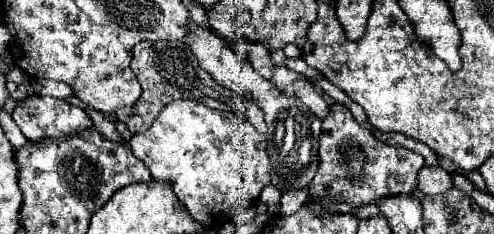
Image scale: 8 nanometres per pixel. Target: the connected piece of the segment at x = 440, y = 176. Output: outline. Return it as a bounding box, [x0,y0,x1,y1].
[419,166,453,196]

